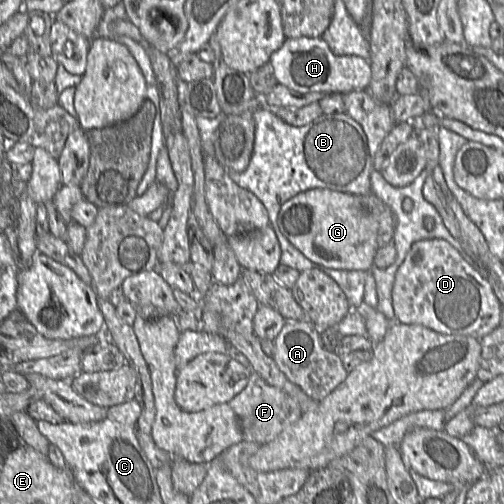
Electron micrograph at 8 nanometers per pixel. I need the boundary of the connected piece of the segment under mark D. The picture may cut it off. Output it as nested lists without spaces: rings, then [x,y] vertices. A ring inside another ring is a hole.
[[[443,239],[420,240],[412,244],[395,274],[392,304],[395,321],[399,323],[419,324],[440,334],[471,336],[478,340],[499,326],[502,308],[488,280]]]

